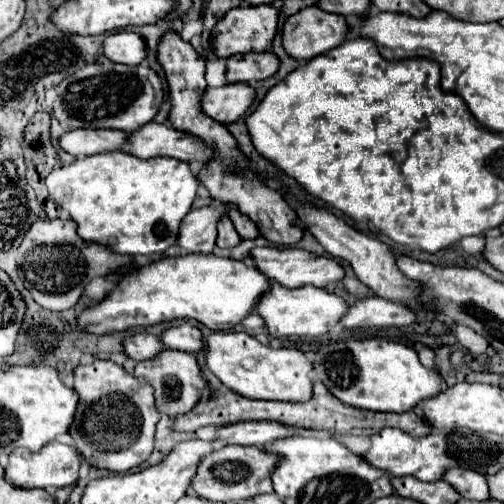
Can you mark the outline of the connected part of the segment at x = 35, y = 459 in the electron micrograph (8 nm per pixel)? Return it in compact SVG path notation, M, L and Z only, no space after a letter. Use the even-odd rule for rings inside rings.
M51 442L43 446L39 452L27 452L25 448L17 448L15 452L9 454L9 466L5 468L5 480L17 488L43 488L43 490L53 492L57 488L77 482L79 464L81 464L79 452L59 442Z

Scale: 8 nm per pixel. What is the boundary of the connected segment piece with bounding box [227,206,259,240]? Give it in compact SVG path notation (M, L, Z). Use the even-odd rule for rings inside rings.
M235 206L233 208L229 208L229 218L231 218L231 222L233 222L233 226L235 226L235 230L237 230L237 234L243 238L243 240L247 240L247 238L257 238L259 236L259 230L257 230L257 226L255 226L255 222L251 222L245 214L241 214Z

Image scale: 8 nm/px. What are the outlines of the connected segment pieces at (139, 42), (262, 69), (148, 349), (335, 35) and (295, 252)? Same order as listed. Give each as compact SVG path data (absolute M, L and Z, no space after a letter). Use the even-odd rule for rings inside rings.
M113 32L103 40L103 56L107 56L113 64L137 66L147 56L147 48L139 34Z
M249 52L249 54L237 54L227 58L227 84L233 82L257 82L263 78L269 78L277 72L279 60L269 52Z
M133 334L133 336L125 338L123 346L125 346L125 354L137 362L151 360L151 358L159 356L159 352L165 350L159 336L153 336L153 334Z
M317 6L303 8L289 16L283 26L283 50L295 60L311 60L347 38L343 16L323 12Z
M253 248L253 254L251 254L257 270L261 270L263 274L269 276L271 282L277 282L277 284L283 284L287 288L301 288L303 284L313 284L317 288L323 288L325 284L329 282L335 282L335 280L341 280L343 278L343 268L339 266L339 262L335 258L329 258L329 256L317 256L317 254L311 254L307 250L301 250L301 248Z

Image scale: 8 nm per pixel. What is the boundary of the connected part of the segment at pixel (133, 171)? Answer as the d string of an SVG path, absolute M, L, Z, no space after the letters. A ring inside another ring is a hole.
M121 150L107 154L93 154L75 160L67 168L57 168L47 176L49 198L69 212L77 222L77 234L87 242L97 242L117 254L163 254L177 242L179 222L191 210L197 192L197 176L191 174L187 162L175 158L135 158Z

